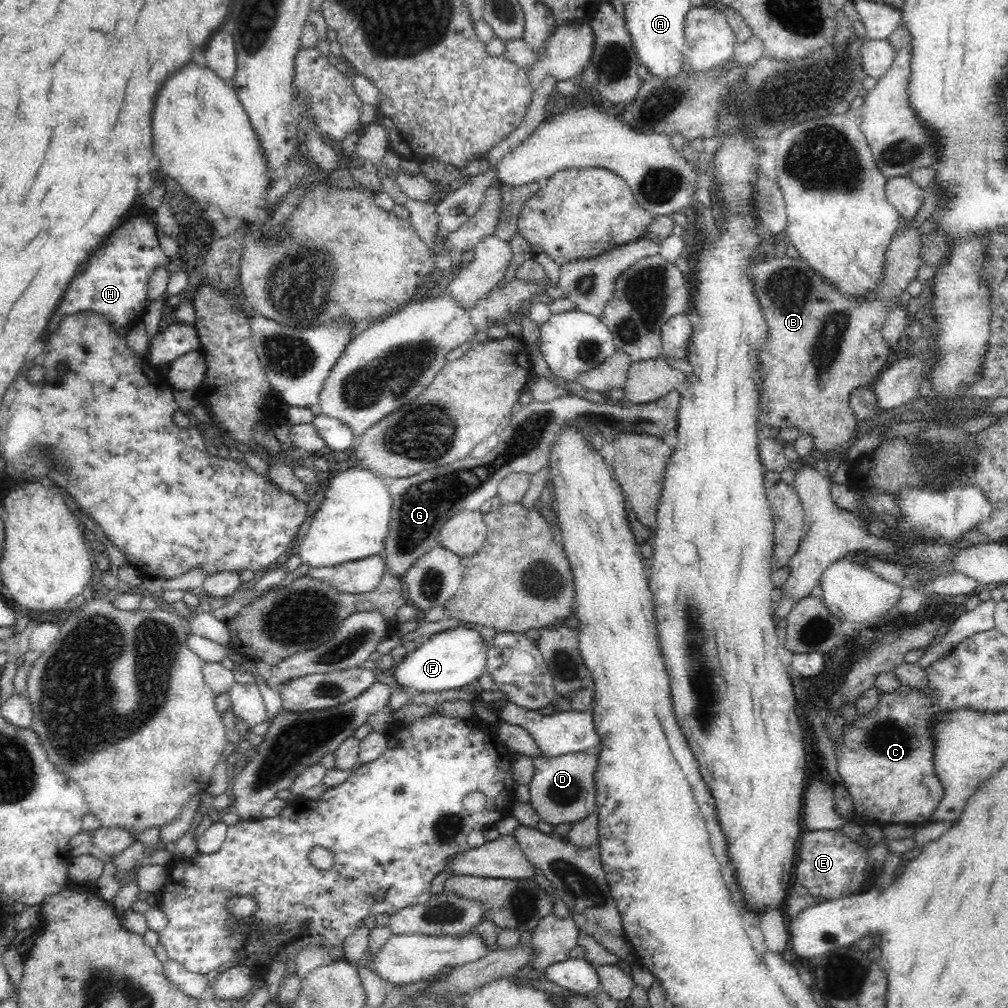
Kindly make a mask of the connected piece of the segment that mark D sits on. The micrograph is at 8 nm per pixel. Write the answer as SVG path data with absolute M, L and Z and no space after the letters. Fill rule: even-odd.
M577 752L558 758L530 756L534 768L530 786L530 801L540 821L552 826L562 823L575 823L596 811L594 772L596 771L597 753Z

